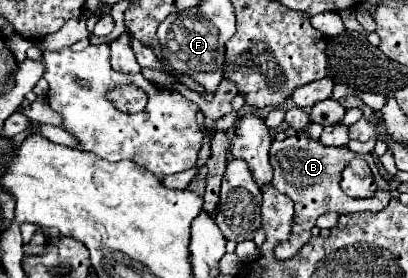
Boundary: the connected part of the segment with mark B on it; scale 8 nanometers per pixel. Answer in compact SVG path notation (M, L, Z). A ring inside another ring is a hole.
M301 131L293 137L287 137L285 141L273 141L271 145L271 165L273 165L273 187L291 197L293 205L295 205L295 219L293 219L293 229L291 229L291 237L287 241L281 241L275 247L275 257L279 261L291 259L299 253L299 249L309 241L311 237L311 229L315 227L315 221L319 215L327 213L327 211L335 211L335 213L379 213L381 209L387 207L391 193L389 193L389 183L379 175L373 155L367 153L363 155L363 159L369 163L375 183L377 183L377 193L371 199L353 199L347 197L345 193L341 193L339 189L339 177L343 167L357 157L357 153L349 151L349 147L327 147L321 145L321 141L313 141L309 137L307 131Z

